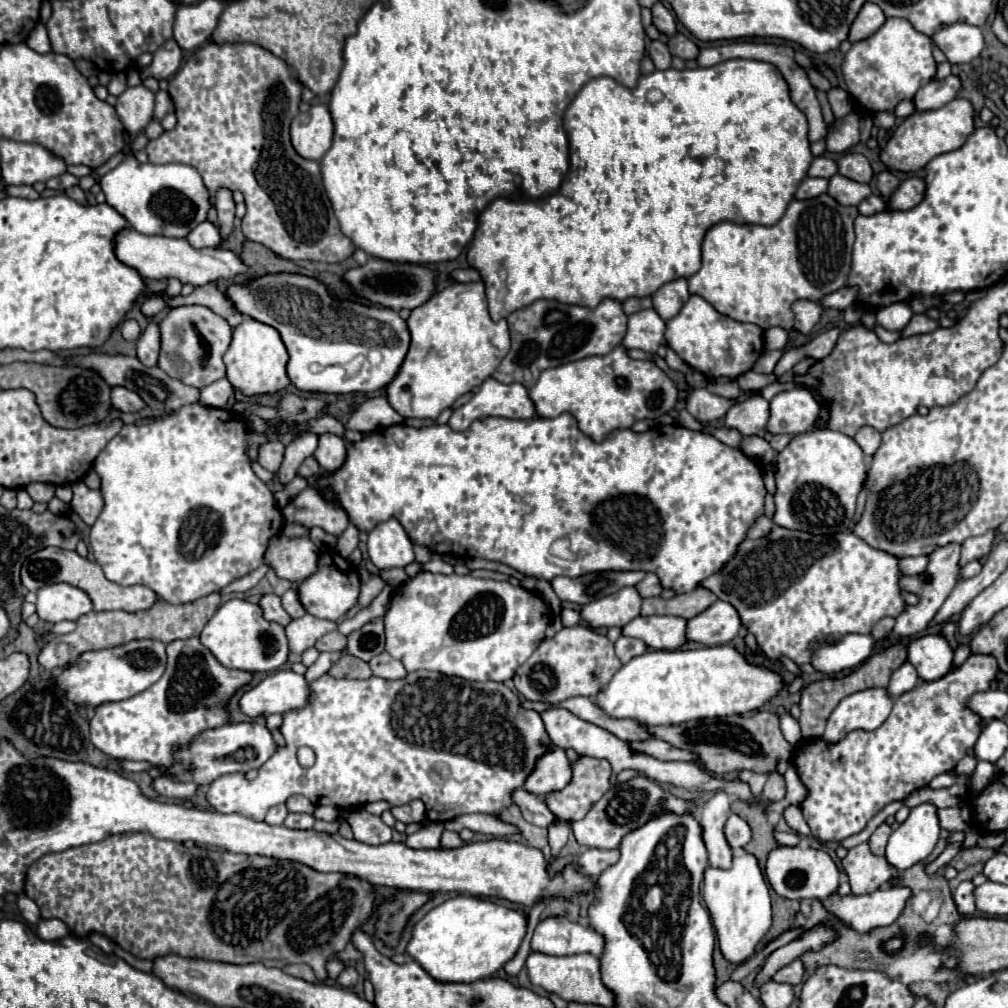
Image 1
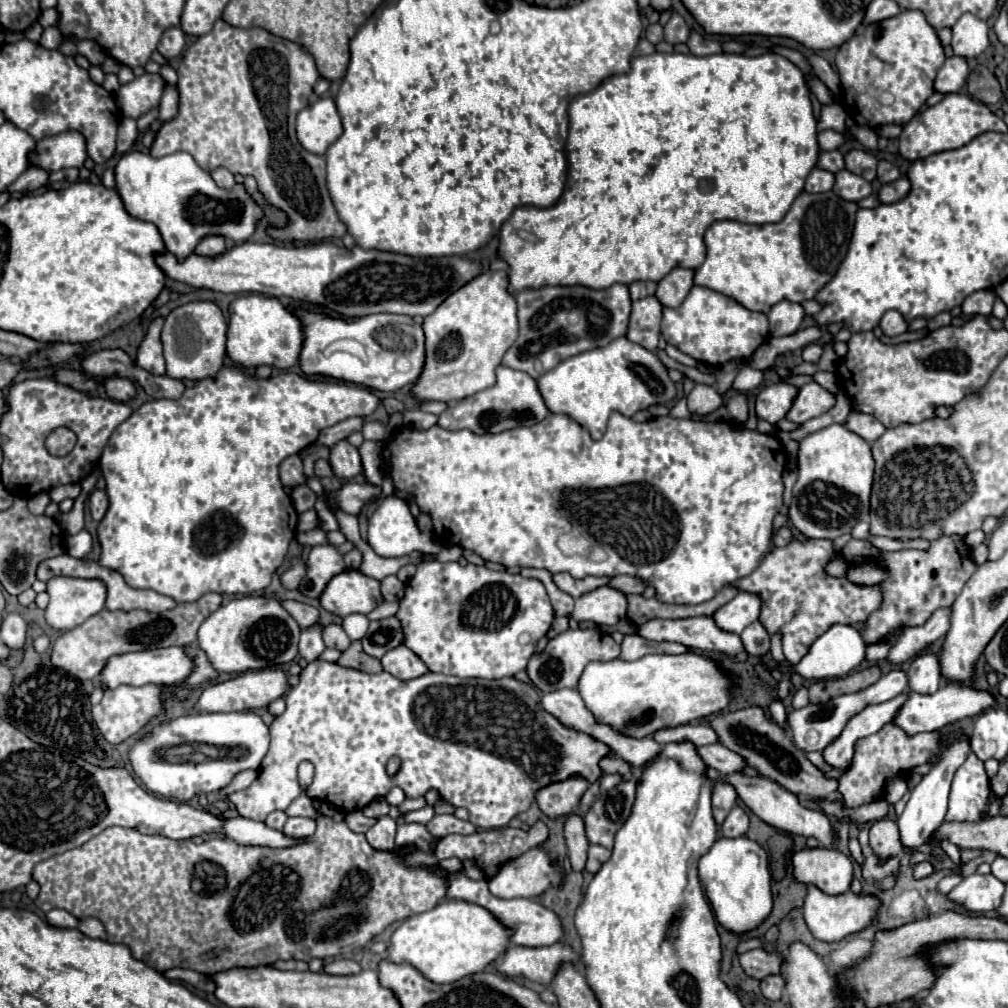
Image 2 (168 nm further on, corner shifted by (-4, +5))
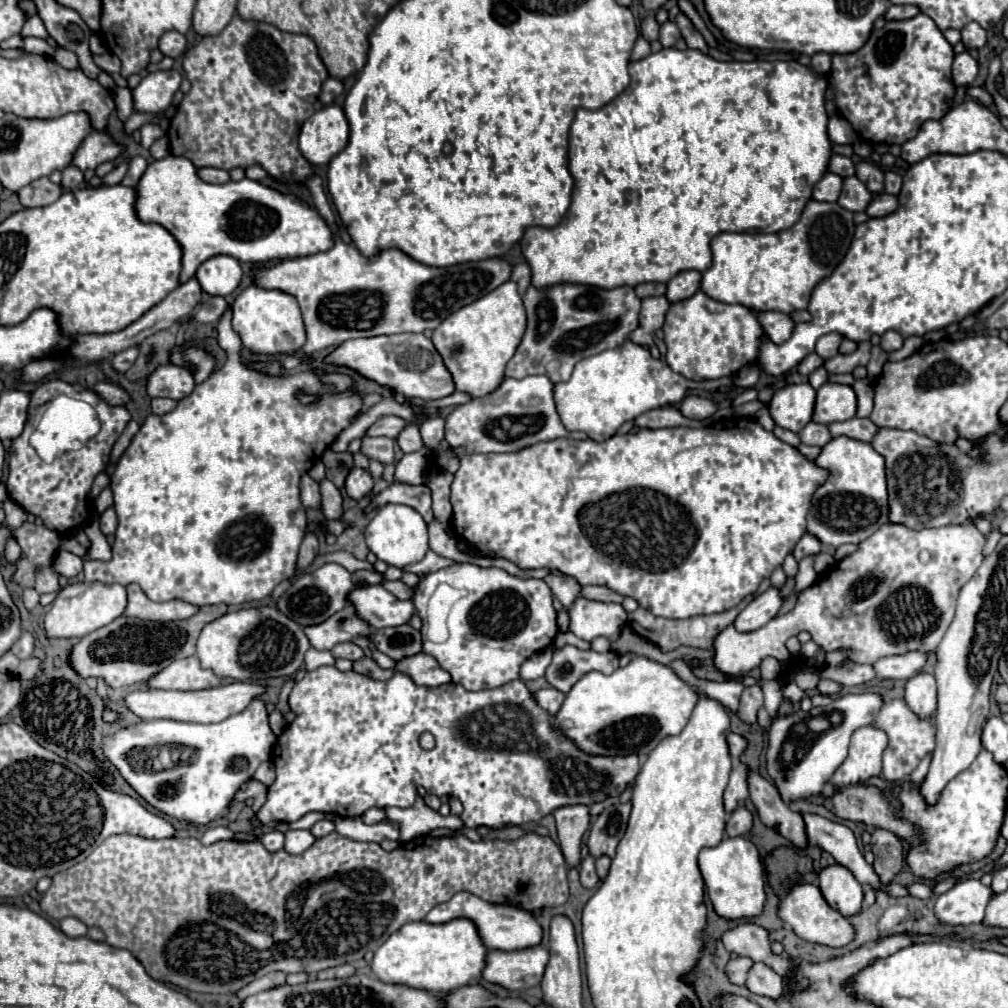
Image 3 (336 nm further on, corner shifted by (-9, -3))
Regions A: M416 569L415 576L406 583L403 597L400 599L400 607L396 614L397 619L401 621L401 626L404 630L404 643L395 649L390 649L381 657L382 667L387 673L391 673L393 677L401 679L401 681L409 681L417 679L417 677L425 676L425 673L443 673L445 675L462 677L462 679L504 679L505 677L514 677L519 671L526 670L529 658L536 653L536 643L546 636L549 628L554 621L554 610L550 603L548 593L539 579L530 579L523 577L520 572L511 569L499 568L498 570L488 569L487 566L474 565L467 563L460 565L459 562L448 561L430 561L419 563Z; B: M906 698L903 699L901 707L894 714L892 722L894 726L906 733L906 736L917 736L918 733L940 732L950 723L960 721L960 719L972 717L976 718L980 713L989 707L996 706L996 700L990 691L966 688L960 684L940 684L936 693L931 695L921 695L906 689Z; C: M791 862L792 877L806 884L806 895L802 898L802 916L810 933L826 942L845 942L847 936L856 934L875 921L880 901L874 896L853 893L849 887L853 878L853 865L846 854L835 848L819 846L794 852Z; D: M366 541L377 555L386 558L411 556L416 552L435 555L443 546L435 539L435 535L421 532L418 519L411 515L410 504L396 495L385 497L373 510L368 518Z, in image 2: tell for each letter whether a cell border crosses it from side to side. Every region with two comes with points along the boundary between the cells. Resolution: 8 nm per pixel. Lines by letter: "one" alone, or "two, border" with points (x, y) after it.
A: two, border (401, 644), (410, 648), (429, 670)
B: one
C: two, border (806, 884), (814, 884), (828, 894), (840, 894), (849, 891)
D: one

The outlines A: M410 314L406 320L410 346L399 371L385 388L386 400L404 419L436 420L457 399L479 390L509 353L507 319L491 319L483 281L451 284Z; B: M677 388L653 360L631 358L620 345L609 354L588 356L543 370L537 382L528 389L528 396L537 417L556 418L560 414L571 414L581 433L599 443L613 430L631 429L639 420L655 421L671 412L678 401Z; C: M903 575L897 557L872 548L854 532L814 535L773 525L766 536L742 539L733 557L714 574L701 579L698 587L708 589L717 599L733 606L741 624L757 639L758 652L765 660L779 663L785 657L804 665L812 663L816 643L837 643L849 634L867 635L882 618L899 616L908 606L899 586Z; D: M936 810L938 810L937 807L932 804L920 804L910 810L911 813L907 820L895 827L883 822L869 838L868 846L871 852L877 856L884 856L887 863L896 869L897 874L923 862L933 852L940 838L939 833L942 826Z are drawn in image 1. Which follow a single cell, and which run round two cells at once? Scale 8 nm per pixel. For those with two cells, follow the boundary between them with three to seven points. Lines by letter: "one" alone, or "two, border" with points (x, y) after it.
A: one
B: one
C: one
D: two, border (893, 826), (887, 838), (884, 855)

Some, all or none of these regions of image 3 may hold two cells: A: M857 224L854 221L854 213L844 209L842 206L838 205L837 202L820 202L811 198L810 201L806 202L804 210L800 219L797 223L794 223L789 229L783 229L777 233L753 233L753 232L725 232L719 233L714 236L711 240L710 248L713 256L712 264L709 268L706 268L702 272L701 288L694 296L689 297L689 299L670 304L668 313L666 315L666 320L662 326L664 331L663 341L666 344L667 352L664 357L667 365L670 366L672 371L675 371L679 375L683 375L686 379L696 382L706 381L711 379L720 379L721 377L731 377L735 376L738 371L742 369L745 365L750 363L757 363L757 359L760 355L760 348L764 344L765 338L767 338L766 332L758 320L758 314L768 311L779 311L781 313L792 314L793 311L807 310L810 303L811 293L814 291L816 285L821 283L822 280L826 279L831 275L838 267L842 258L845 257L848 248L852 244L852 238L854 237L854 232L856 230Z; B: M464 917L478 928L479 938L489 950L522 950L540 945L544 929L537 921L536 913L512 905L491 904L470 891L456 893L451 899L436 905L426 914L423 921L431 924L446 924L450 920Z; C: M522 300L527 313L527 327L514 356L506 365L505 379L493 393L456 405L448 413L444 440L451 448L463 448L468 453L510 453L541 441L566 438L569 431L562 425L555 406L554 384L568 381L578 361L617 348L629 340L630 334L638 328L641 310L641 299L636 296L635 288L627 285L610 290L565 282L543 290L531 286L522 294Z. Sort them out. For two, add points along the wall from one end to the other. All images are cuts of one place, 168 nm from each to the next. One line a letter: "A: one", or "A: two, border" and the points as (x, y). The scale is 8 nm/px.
A: two, border (700, 290), (716, 300), (743, 304), (757, 314)
B: one
C: two, border (505, 377), (521, 378), (532, 374), (543, 374), (553, 384)

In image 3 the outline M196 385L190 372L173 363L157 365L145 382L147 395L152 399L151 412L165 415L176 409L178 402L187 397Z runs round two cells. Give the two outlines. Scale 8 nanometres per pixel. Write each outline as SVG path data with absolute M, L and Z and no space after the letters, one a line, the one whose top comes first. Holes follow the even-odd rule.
M170 362L157 365L145 382L147 395L151 398L169 397L179 402L192 393L195 385L190 372Z
M156 397L151 399L151 412L156 415L165 415L176 409L179 401L169 397Z

